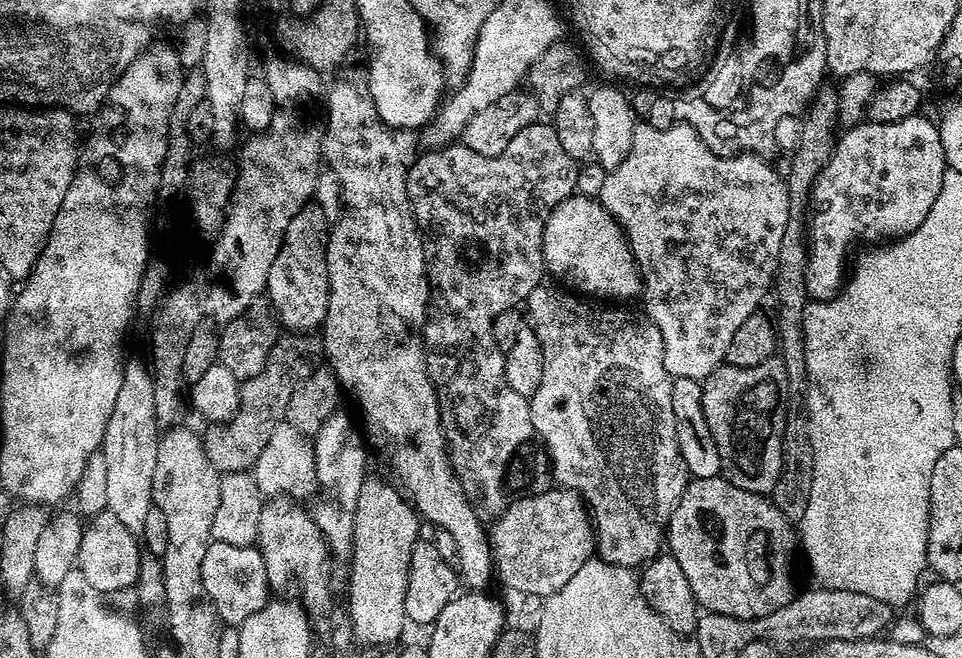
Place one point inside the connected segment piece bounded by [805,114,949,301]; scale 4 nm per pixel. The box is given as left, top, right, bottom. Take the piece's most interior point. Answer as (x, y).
(882, 178)

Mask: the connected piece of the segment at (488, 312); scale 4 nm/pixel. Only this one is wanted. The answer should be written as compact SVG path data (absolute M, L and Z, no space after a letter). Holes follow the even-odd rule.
M552 122L526 126L518 133L518 138L512 139L510 150L506 151L508 154L502 160L490 162L490 156L476 152L463 142L453 142L447 148L433 148L411 161L406 182L408 192L422 192L420 186L436 188L438 184L454 188L452 194L460 194L460 202L456 200L456 204L460 204L460 212L464 210L460 220L456 220L462 228L458 232L462 236L482 238L476 240L476 244L480 244L484 252L496 248L496 232L491 224L508 224L508 228L512 228L508 230L508 246L502 250L502 264L492 264L488 270L480 268L474 278L474 272L464 268L456 275L454 265L447 265L434 255L440 249L440 240L436 240L436 232L432 232L432 220L418 221L424 238L428 279L440 284L440 292L448 296L448 304L452 304L460 316L480 320L480 332L484 332L484 328L490 330L488 337L484 336L488 364L448 364L448 372L460 372L460 376L448 376L448 380L460 380L460 384L448 382L448 392L452 392L452 396L448 397L448 392L444 392L447 407L440 409L440 429L452 473L464 491L468 505L481 518L495 518L521 496L542 494L550 487L550 461L543 451L536 452L538 440L529 397L510 390L504 377L504 353L495 344L492 330L498 314L513 305L523 305L545 279L544 227L548 215L577 191L576 179L580 173L578 162L570 162L571 156ZM441 265L444 265L444 278L440 276ZM456 286L460 286L460 298L456 297ZM468 372L484 372L484 380L472 376L472 384L468 384ZM462 396L464 400L474 396L472 400L478 410L462 410Z

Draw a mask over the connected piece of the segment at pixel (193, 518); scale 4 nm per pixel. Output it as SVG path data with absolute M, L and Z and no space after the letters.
M180 427L165 431L156 441L152 507L158 509L166 520L166 546L160 569L162 576L168 576L168 584L163 586L163 600L172 600L172 608L200 608L200 604L207 599L201 592L199 568L210 540L212 518L218 504L218 476L204 457L201 439L190 429Z

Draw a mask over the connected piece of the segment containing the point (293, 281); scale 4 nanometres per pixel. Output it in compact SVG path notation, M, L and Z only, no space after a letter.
M305 206L284 231L284 245L270 266L266 300L276 319L285 329L296 334L308 334L319 329L328 313L328 263L324 246L330 222L318 206Z

